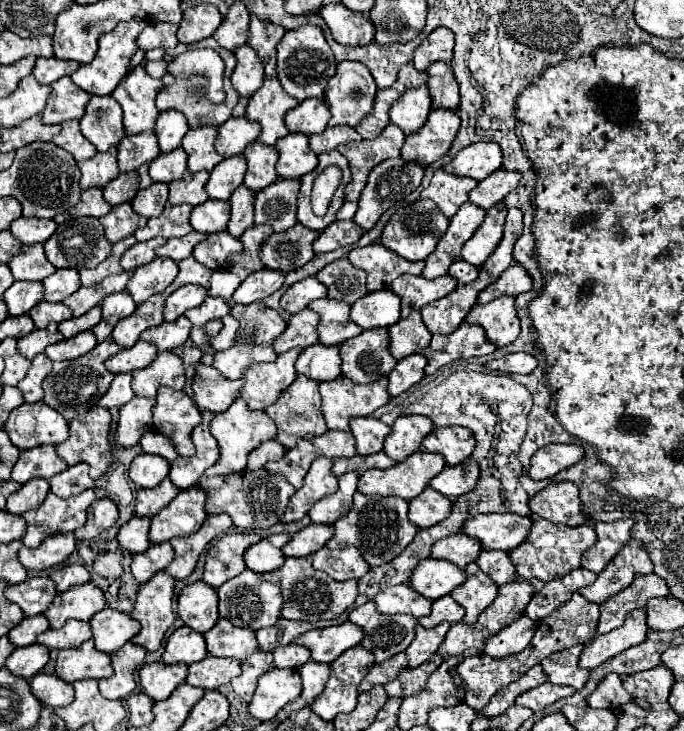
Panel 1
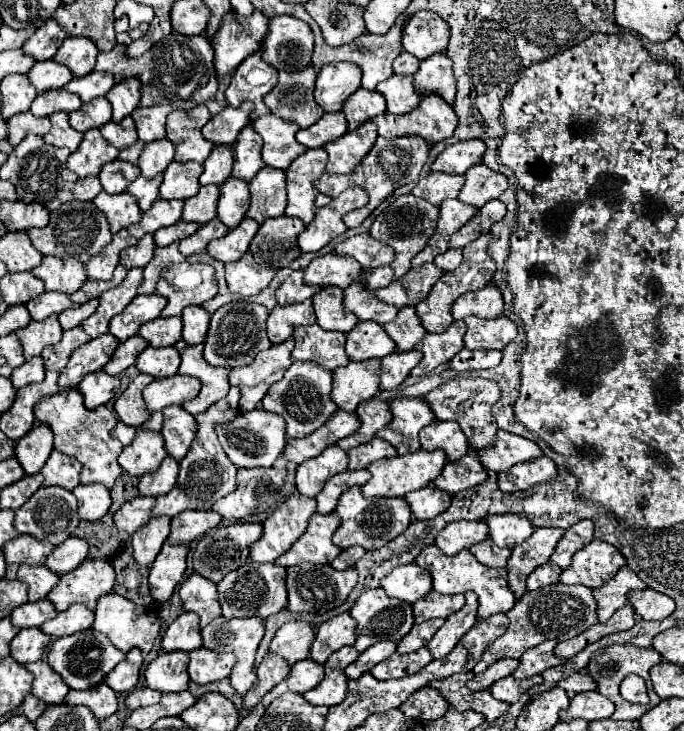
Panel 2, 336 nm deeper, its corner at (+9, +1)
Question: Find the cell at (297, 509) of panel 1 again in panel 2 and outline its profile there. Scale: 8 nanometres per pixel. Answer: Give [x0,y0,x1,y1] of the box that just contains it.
[297,445,347,497]

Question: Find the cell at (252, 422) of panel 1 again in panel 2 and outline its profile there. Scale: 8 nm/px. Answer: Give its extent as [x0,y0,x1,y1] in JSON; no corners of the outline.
[151,387,239,517]

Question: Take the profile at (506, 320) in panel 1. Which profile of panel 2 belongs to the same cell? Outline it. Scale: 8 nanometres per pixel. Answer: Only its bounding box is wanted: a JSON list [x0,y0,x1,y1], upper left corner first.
[463,317,517,351]

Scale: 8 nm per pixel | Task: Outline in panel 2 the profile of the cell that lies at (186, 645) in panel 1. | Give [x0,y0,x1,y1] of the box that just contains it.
[161,613,201,651]

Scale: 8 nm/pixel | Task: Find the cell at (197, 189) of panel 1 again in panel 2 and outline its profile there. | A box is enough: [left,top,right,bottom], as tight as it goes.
[159,161,203,199]

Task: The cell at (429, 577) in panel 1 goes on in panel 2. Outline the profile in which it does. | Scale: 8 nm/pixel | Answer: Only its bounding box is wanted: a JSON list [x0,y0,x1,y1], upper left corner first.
[415,545,517,619]

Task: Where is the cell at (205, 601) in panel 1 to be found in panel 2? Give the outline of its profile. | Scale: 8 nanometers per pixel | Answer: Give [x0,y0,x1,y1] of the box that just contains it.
[179,573,221,627]

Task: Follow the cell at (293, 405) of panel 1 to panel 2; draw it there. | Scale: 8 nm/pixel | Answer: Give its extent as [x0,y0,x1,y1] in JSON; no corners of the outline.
[263,361,337,439]

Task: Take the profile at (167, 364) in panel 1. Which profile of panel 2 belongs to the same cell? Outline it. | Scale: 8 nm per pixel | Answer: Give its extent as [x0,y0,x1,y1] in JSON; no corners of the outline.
[137,347,181,379]

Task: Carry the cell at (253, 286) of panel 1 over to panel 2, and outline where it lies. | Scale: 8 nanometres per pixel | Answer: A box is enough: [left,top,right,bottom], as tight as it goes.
[225,253,275,297]

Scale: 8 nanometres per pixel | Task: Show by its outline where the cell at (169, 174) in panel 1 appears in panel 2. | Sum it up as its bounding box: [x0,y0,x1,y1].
[139,139,175,177]

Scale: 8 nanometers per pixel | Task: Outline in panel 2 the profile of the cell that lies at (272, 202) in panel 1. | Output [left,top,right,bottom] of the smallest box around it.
[247,167,287,223]

